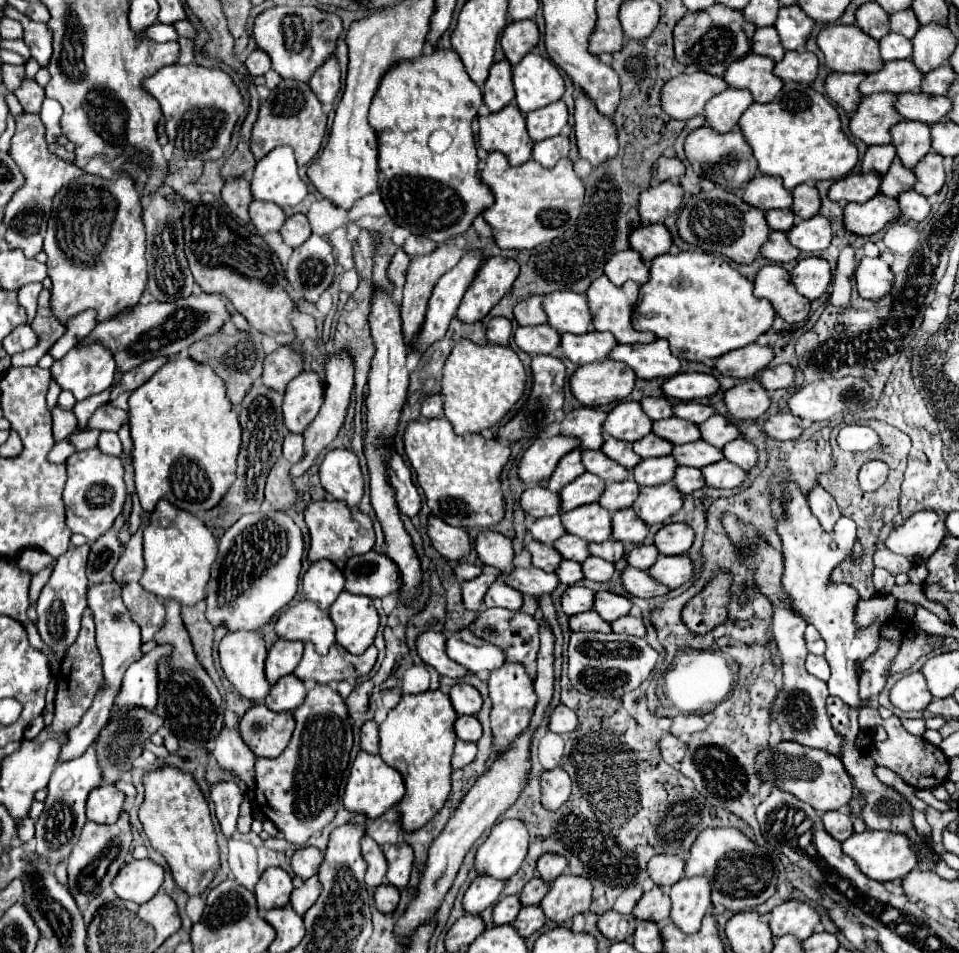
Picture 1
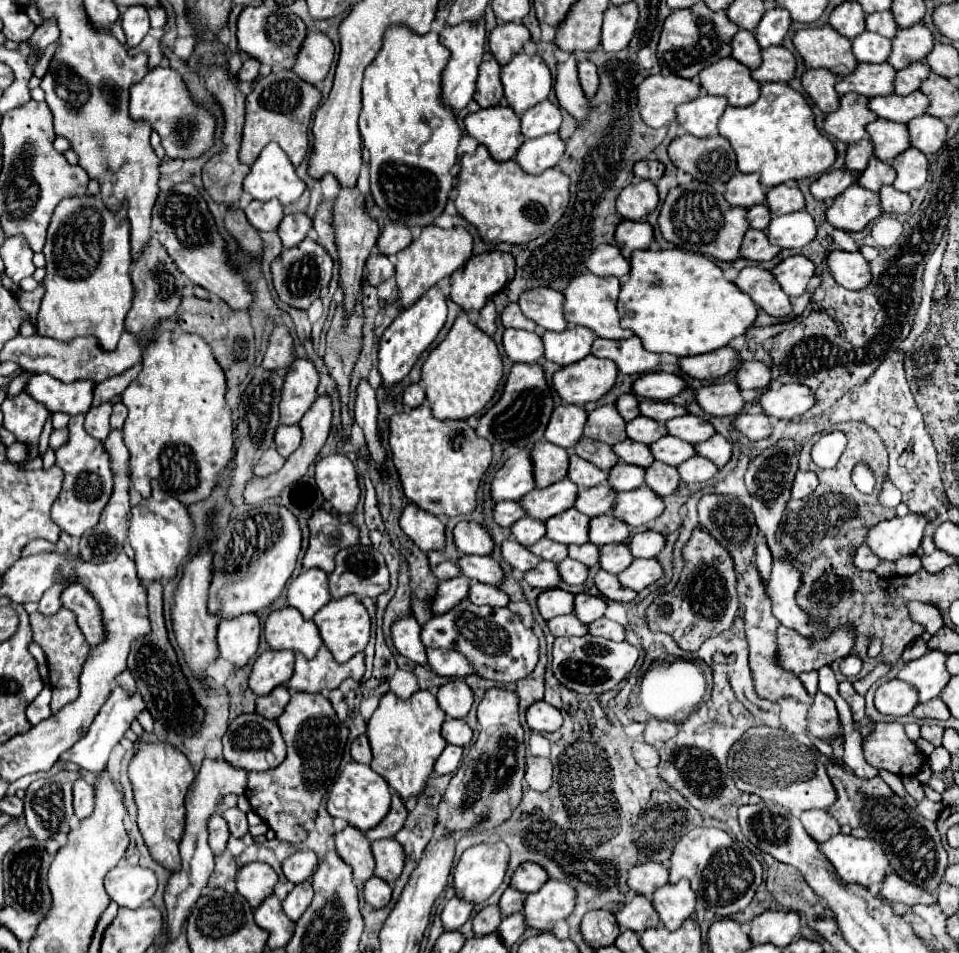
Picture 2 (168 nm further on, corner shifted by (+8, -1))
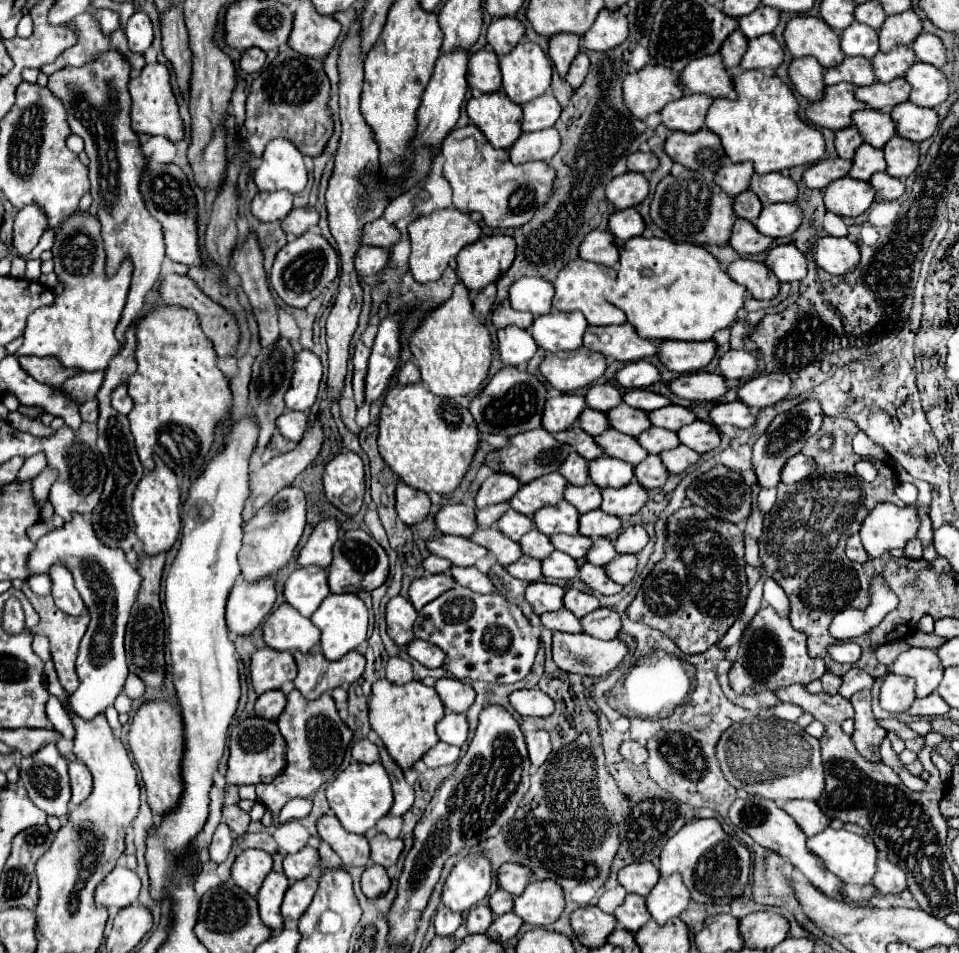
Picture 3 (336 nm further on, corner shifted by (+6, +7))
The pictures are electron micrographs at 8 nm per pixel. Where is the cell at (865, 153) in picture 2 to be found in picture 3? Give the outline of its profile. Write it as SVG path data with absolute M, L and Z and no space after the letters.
M846 127L846 129L836 131L834 147L836 147L836 153L842 159L852 159L854 157L854 151L856 151L856 147L860 143L862 143L862 137L860 137L860 133L854 127Z

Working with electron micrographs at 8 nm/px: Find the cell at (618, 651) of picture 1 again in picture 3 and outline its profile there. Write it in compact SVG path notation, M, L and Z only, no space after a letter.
M554 633L552 659L568 673L606 677L626 655L626 645L618 639L602 641L588 633Z

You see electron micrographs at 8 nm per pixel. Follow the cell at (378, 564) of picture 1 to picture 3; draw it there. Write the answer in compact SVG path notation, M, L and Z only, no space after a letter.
M352 529L344 531L338 541L334 543L332 549L332 563L328 569L328 587L330 593L358 593L358 591L372 591L380 587L386 577L388 577L388 557L384 549L376 543L376 539L362 531L362 529Z

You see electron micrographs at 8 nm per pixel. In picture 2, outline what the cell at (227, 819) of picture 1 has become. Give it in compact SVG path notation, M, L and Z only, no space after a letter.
M214 813L208 819L208 833L210 833L210 847L214 853L222 853L226 849L226 841L230 837L228 825L220 813Z

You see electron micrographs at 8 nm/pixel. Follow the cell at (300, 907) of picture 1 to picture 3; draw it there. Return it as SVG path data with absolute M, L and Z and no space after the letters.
M314 877L294 881L288 887L288 891L284 895L284 903L282 903L282 917L284 917L286 925L300 919L300 915L312 903L312 897L314 897L316 889L318 889L318 881Z

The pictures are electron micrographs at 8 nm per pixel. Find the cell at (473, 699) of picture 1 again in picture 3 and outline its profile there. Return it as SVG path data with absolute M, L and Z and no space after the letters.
M446 677L446 679L438 679L434 685L438 697L442 699L446 711L452 713L466 713L468 707L474 703L476 691L470 683Z

